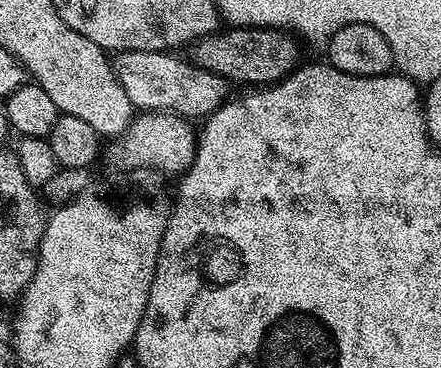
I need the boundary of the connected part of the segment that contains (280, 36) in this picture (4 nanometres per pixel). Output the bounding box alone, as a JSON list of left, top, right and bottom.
[189,27,301,87]

